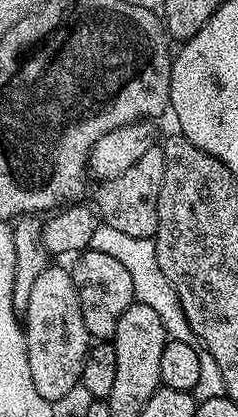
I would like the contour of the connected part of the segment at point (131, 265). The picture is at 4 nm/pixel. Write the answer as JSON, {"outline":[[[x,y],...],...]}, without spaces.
{"outline":[[[100,223],[97,231],[93,231],[90,249],[105,251],[105,255],[117,259],[117,263],[122,263],[125,271],[129,271],[129,275],[133,275],[135,301],[145,303],[145,307],[153,307],[153,311],[157,311],[161,323],[165,323],[168,338],[187,339],[192,336],[189,323],[185,319],[185,311],[177,299],[177,291],[169,283],[169,279],[165,279],[161,267],[157,267],[157,251],[152,238],[125,235],[122,231],[116,231],[114,227]]]}

